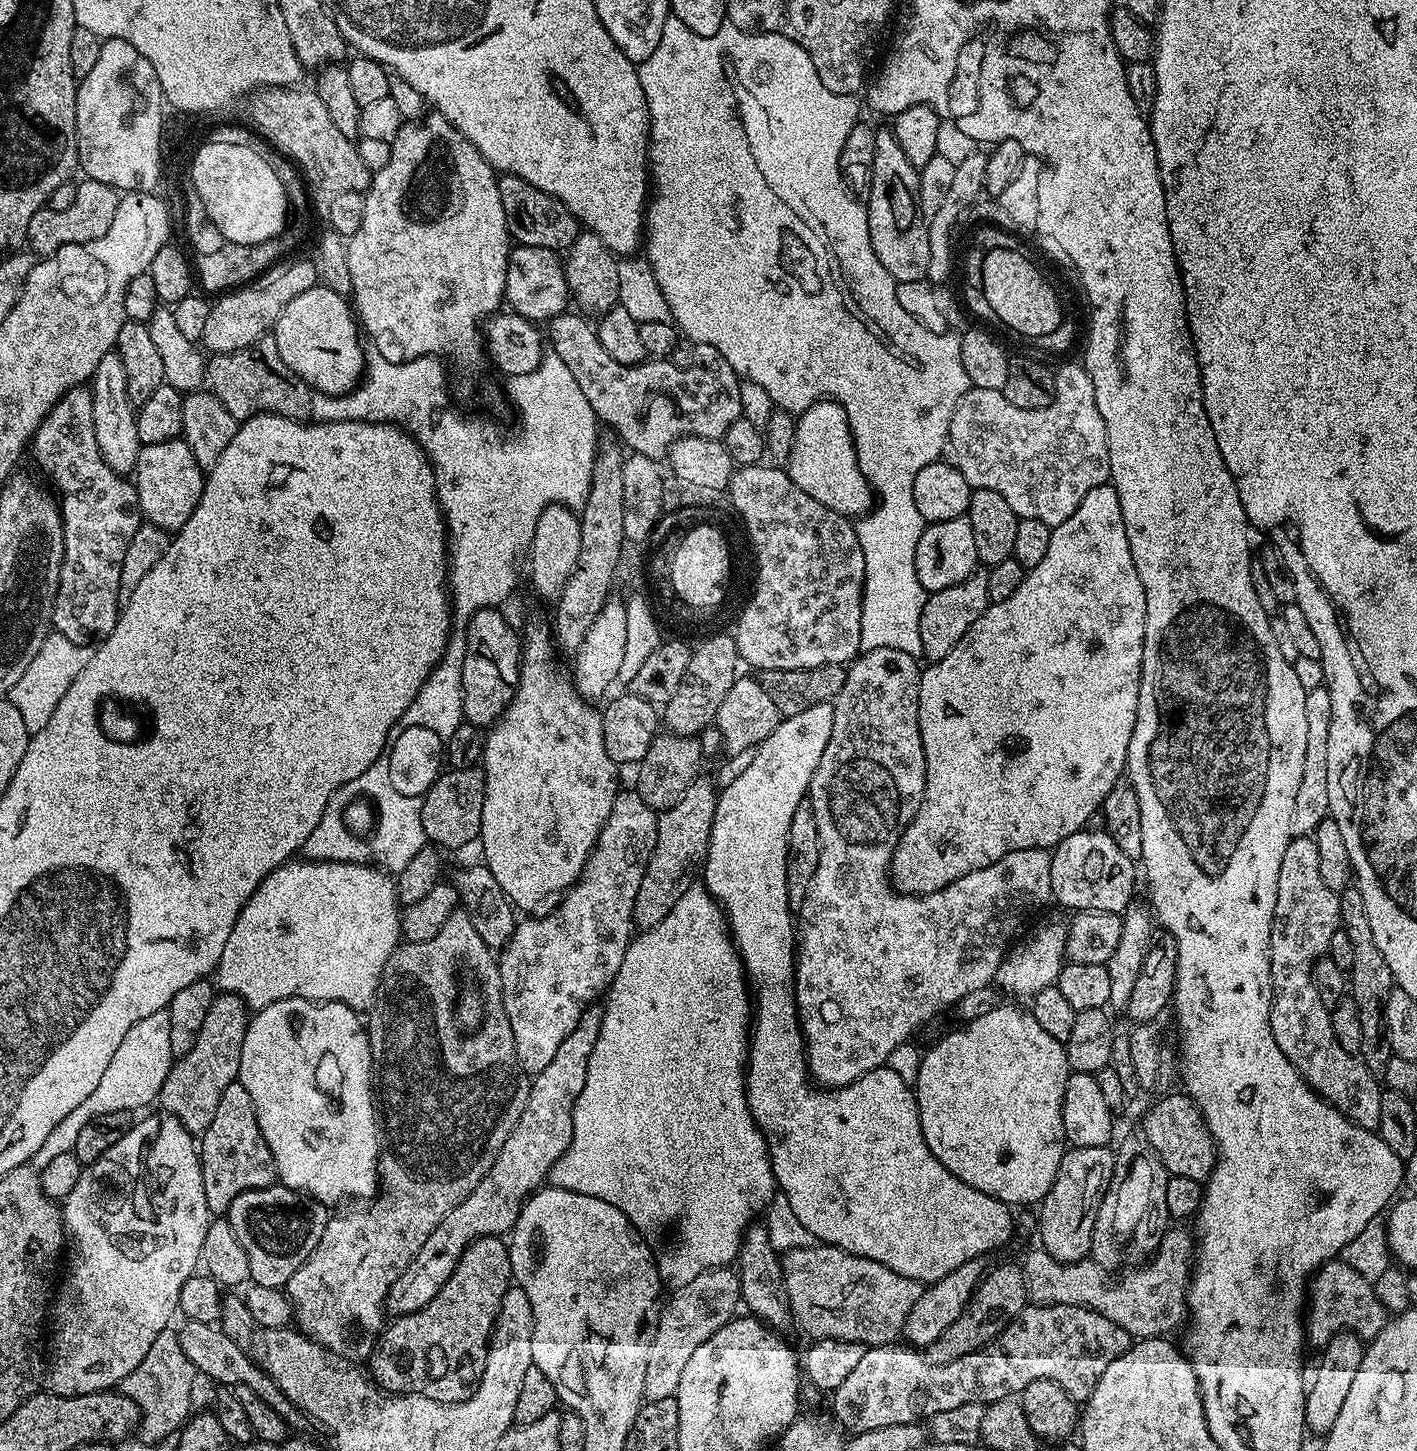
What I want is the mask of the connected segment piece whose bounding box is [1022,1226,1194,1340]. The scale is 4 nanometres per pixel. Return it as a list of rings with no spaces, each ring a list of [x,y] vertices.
[[[1184,1226],[1169,1227],[1151,1259],[1129,1267],[1120,1274],[1125,1276],[1117,1280],[1111,1280],[1109,1269],[1101,1268],[1091,1258],[1063,1264],[1043,1250],[1032,1252],[1022,1260],[1022,1271],[1028,1281],[1028,1299],[1032,1304],[1073,1304],[1093,1308],[1141,1340],[1167,1337],[1172,1334],[1168,1332],[1185,1323],[1188,1314],[1190,1261],[1194,1256],[1194,1236],[1189,1229],[1188,1232]]]

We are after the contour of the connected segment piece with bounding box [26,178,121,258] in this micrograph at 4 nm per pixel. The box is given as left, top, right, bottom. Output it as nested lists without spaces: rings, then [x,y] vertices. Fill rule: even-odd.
[[[87,178],[77,183],[74,202],[66,210],[52,210],[47,206],[40,208],[34,218],[30,218],[27,247],[37,257],[43,258],[62,250],[62,246],[94,242],[94,238],[102,238],[106,230],[110,230],[110,222],[114,222],[114,210],[118,210],[121,193],[97,180]]]

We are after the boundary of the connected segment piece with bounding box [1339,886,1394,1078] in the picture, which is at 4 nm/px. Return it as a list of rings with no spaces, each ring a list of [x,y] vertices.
[[[1349,886],[1339,893],[1340,926],[1350,934],[1350,943],[1354,950],[1354,966],[1350,973],[1350,996],[1358,1006],[1358,1018],[1362,1018],[1362,1046],[1359,1057],[1372,1071],[1372,1075],[1383,1077],[1386,1062],[1390,1062],[1392,1051],[1388,1039],[1384,1037],[1384,1000],[1394,986],[1390,966],[1386,966],[1386,958],[1382,958],[1382,950],[1374,942],[1374,934],[1370,934],[1370,922],[1366,918],[1366,902],[1362,902],[1360,889]]]

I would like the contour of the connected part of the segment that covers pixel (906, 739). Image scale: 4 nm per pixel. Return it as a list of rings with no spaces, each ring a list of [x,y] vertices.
[[[879,648],[864,652],[847,665],[846,682],[842,682],[842,690],[836,695],[832,704],[834,730],[830,730],[830,742],[826,742],[826,750],[822,753],[822,759],[819,760],[812,780],[808,783],[807,799],[812,801],[814,818],[818,822],[820,853],[818,870],[814,870],[814,882],[810,882],[810,894],[806,894],[806,902],[802,902],[802,906],[798,909],[798,939],[794,944],[796,1009],[800,1015],[800,1030],[804,1033],[804,1055],[808,1061],[808,1074],[822,1088],[841,1088],[862,1078],[870,1070],[885,1067],[891,1061],[888,1059],[891,1058],[892,1051],[902,1047],[919,1024],[936,1015],[942,1008],[951,1009],[962,998],[966,998],[966,994],[974,994],[974,990],[989,987],[995,981],[998,966],[1009,951],[1008,935],[1018,931],[1031,912],[1038,911],[1047,900],[1053,899],[1050,882],[1052,852],[1047,848],[1013,850],[1010,854],[990,862],[990,866],[982,866],[982,870],[974,870],[958,878],[958,882],[950,882],[950,886],[934,894],[914,896],[893,888],[890,879],[892,855],[906,826],[914,818],[914,814],[918,814],[918,806],[922,802],[926,786],[926,754],[922,750],[922,734],[918,730],[918,686],[922,668],[916,663],[918,663],[917,657],[902,650]]]

